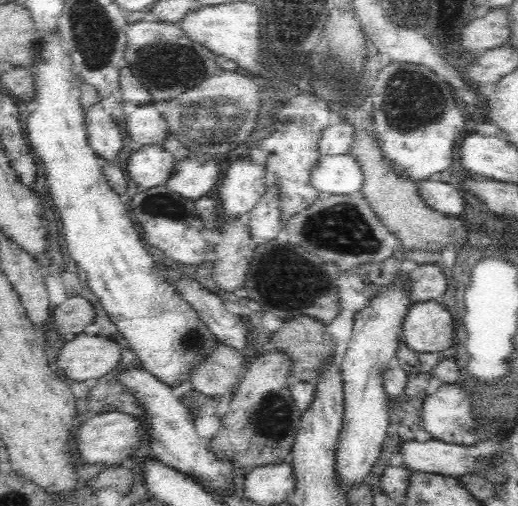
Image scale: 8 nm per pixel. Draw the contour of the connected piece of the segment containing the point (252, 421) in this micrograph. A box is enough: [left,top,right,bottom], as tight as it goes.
[209,350,302,476]

